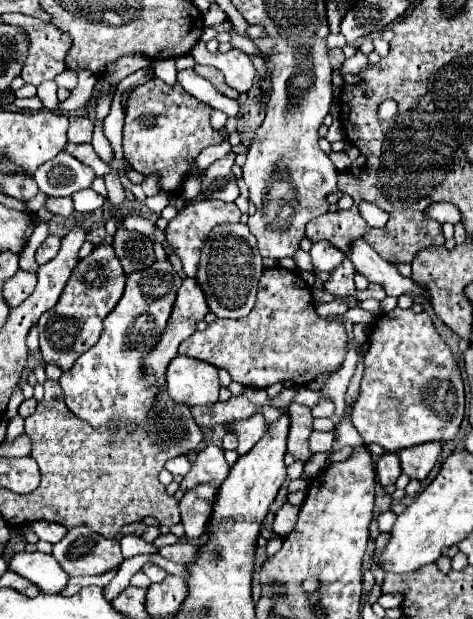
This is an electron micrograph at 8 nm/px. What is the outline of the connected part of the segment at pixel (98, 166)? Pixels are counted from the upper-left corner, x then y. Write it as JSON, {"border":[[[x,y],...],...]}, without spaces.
{"border":[[[66,144],[66,152],[72,154],[74,158],[78,158],[82,164],[90,166],[90,168],[96,172],[96,176],[104,176],[104,174],[110,172],[110,166],[106,166],[106,164],[96,156],[96,152],[92,150],[90,144]]]}

